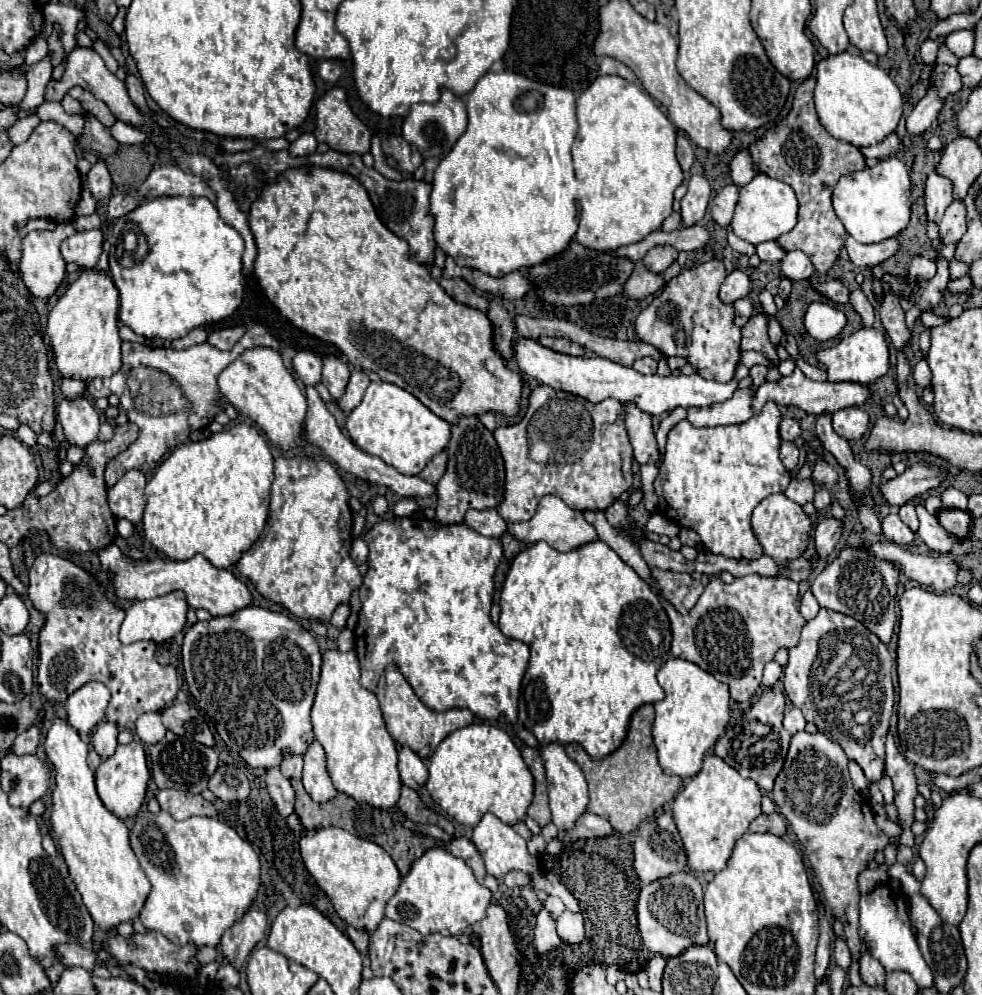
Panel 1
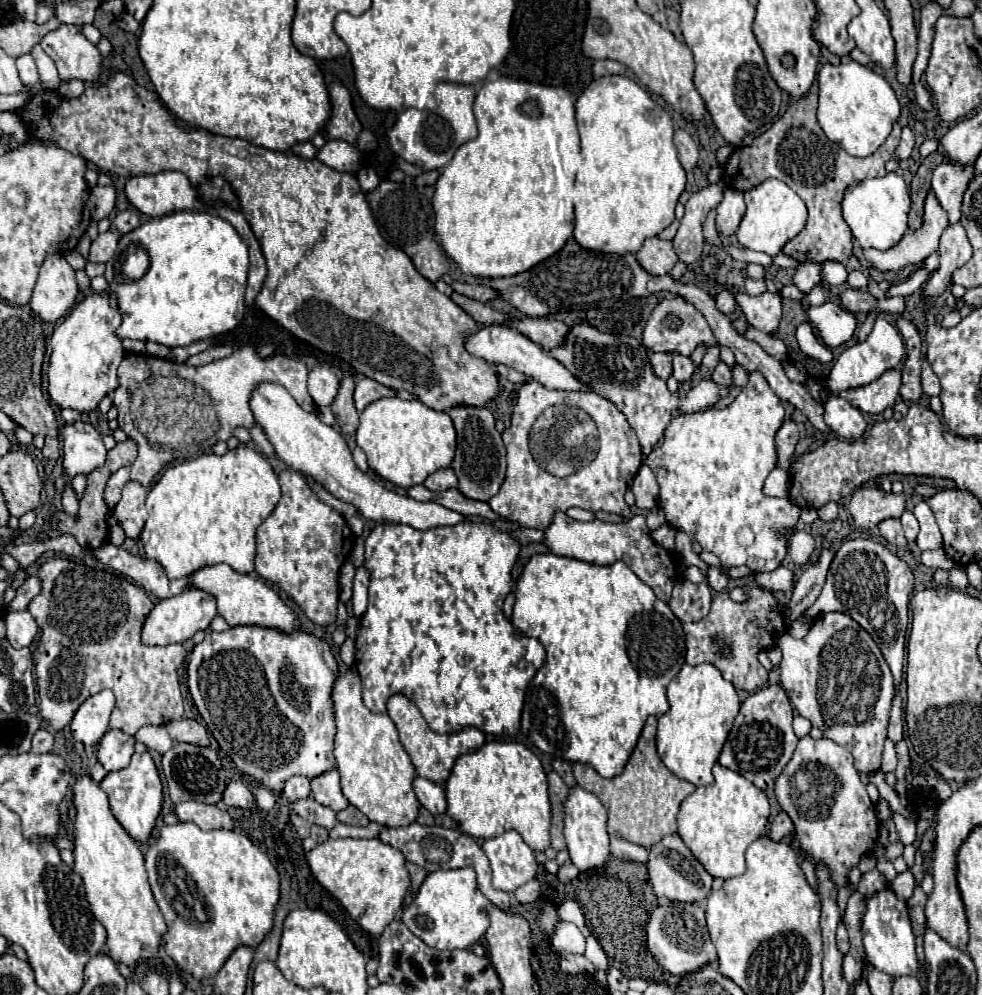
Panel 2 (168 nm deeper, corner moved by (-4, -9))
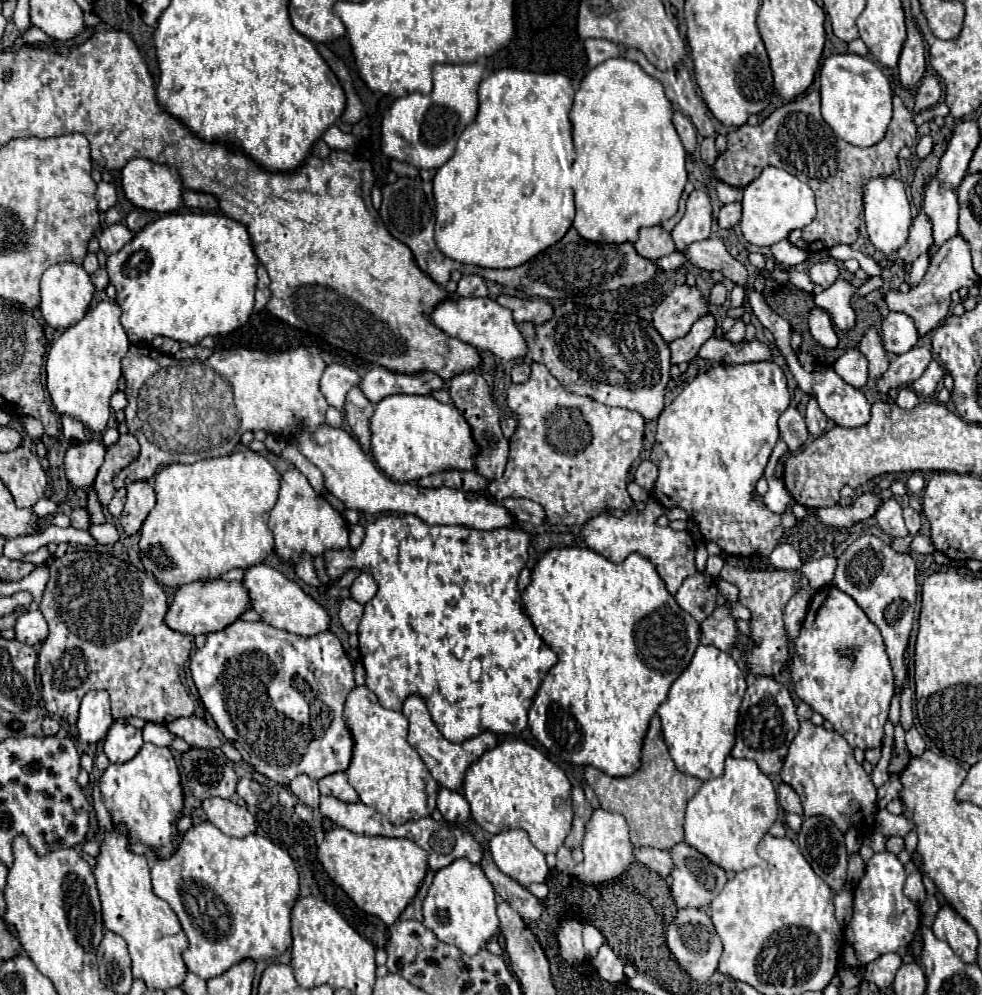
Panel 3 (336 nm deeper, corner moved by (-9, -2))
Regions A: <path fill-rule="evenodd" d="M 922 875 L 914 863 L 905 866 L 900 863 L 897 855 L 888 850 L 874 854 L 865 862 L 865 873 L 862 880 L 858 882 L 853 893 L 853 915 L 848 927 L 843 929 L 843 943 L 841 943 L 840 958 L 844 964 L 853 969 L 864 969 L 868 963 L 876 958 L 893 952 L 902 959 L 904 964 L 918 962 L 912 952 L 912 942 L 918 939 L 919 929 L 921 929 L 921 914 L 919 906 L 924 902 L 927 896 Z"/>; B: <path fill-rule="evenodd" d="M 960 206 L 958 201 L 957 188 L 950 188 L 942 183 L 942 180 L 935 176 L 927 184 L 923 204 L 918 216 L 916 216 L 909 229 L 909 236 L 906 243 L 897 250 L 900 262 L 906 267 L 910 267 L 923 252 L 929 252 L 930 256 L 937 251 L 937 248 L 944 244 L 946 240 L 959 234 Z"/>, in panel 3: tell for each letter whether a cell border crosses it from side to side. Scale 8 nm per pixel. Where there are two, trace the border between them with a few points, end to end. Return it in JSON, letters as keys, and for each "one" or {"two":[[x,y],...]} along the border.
{"A":{"two":[[906,866],[904,868],[905,879],[902,890],[907,897],[919,905]]},"B":{"two":[[921,209],[927,214],[931,222],[933,244],[929,251]]}}

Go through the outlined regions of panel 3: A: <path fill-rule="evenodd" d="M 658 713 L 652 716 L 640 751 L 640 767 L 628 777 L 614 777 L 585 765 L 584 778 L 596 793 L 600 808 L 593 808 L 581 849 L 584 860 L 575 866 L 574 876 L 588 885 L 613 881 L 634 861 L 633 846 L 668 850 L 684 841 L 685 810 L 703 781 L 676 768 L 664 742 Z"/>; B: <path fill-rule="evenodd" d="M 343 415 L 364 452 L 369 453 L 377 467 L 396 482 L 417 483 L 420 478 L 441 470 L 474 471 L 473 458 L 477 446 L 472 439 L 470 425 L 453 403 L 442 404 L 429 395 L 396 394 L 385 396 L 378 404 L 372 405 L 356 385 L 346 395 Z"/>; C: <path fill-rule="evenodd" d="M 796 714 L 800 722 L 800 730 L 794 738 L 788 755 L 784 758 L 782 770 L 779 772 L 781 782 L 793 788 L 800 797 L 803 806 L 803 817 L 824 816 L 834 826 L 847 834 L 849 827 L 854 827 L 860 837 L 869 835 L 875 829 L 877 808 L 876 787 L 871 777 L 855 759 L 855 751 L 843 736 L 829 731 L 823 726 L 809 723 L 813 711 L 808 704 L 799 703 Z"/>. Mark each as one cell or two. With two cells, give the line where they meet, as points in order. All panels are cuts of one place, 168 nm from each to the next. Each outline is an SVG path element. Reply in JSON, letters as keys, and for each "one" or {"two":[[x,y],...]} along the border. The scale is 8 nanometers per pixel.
{"A":{"two":[[600,807],[618,812],[625,819],[628,837],[633,845]]},"B":{"two":[[375,405],[368,421],[370,453]]},"C":"one"}

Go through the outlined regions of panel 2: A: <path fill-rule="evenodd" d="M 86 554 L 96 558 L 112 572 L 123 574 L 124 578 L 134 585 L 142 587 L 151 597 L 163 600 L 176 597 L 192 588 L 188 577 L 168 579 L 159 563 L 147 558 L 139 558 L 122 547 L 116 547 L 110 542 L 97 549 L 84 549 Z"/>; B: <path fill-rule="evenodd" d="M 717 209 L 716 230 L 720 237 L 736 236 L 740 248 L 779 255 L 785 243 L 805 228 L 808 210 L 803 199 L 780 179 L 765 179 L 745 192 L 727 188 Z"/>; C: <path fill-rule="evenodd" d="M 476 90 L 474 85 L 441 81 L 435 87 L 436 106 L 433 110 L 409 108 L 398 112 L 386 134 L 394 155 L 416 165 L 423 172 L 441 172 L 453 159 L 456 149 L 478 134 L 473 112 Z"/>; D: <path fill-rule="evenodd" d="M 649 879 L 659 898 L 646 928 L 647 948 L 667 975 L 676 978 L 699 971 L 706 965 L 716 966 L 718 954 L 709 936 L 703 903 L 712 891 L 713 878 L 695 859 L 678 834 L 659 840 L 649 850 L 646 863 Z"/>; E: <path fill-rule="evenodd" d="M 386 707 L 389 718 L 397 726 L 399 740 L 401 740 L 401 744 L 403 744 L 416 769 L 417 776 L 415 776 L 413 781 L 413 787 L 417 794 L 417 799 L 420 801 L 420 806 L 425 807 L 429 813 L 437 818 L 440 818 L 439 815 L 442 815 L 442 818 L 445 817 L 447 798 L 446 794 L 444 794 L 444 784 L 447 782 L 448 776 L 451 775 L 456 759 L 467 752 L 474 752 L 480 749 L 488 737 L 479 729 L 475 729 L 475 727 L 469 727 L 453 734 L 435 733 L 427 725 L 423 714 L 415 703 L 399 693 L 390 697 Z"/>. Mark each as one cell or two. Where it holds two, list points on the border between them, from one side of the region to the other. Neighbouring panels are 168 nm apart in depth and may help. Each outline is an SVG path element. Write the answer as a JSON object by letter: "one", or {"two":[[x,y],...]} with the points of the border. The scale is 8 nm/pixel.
{"A":"one","B":{"two":[[744,192],[745,210],[734,234]]},"C":"one","D":{"two":[[659,899],[663,898],[686,903],[697,902],[702,905]]},"E":{"two":[[417,776],[430,780],[443,784]]}}

